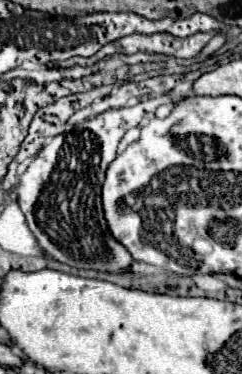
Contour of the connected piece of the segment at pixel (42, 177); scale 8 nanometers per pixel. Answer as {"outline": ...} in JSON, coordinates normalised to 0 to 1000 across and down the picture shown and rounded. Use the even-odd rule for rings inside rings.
{"outline":[[[665,251],[607,262],[550,289],[459,294],[384,321],[326,326],[293,353],[211,369],[211,380],[145,417],[79,476],[70,535],[112,578],[120,610],[161,642],[194,684],[310,717],[376,717],[434,727],[517,727],[550,706],[541,679],[467,642],[417,556],[417,492],[434,455],[475,422],[483,385],[533,342],[574,337],[599,305],[640,299],[665,278],[731,278],[764,257]]]}

